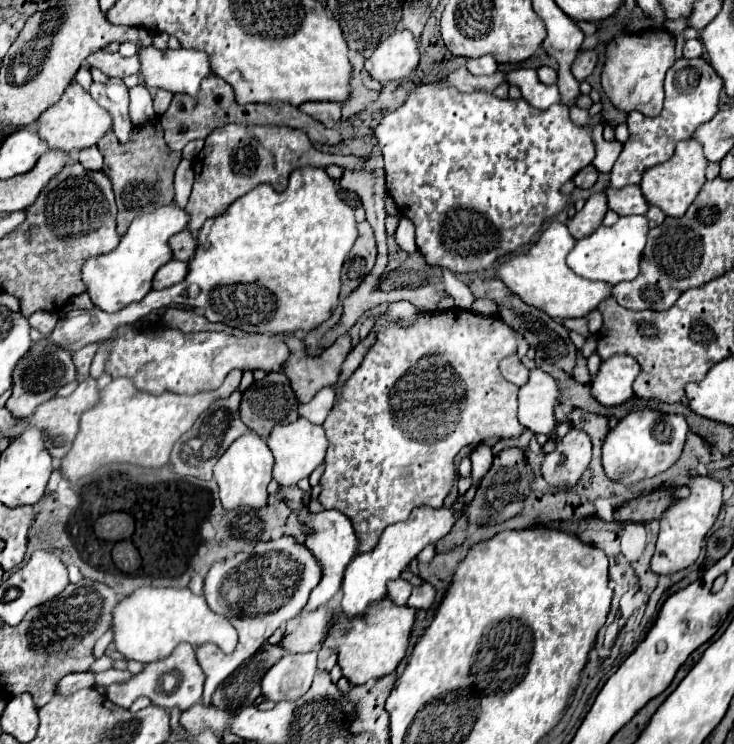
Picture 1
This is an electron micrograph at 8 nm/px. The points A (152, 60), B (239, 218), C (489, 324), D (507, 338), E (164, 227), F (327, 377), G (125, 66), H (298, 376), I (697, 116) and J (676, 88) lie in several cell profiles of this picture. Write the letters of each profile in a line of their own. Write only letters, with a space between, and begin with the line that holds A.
A
B
C D
E
F H
G
I J

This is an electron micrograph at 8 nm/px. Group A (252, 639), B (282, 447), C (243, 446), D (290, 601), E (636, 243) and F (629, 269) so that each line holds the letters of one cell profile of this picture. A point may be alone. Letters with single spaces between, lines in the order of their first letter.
A D
B
C
E F

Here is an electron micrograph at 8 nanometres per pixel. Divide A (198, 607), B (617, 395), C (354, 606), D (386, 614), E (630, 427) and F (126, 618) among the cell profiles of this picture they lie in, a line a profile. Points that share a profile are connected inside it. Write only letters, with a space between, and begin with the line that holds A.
A F
B
C
D
E

